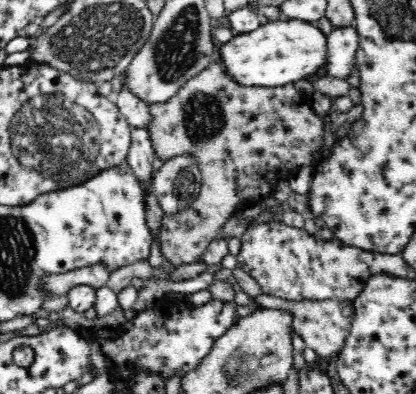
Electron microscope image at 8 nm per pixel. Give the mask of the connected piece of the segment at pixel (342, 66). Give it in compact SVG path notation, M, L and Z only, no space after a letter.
M355 26L335 27L327 35L326 75L345 79L356 71L355 53L359 46L358 30Z

